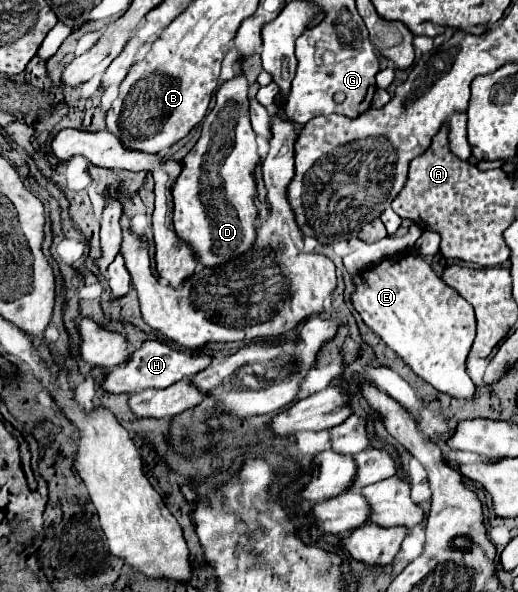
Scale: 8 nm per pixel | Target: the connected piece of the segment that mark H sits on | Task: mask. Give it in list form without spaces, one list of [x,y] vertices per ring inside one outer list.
[[[145,341],[141,345],[141,349],[137,349],[131,355],[131,359],[127,361],[125,367],[115,367],[113,371],[109,371],[107,379],[103,381],[103,389],[109,393],[137,393],[147,387],[163,389],[181,379],[197,375],[201,369],[205,369],[211,363],[211,359],[213,357],[207,353],[185,353],[185,351],[177,351],[169,345],[165,345],[161,341]]]

